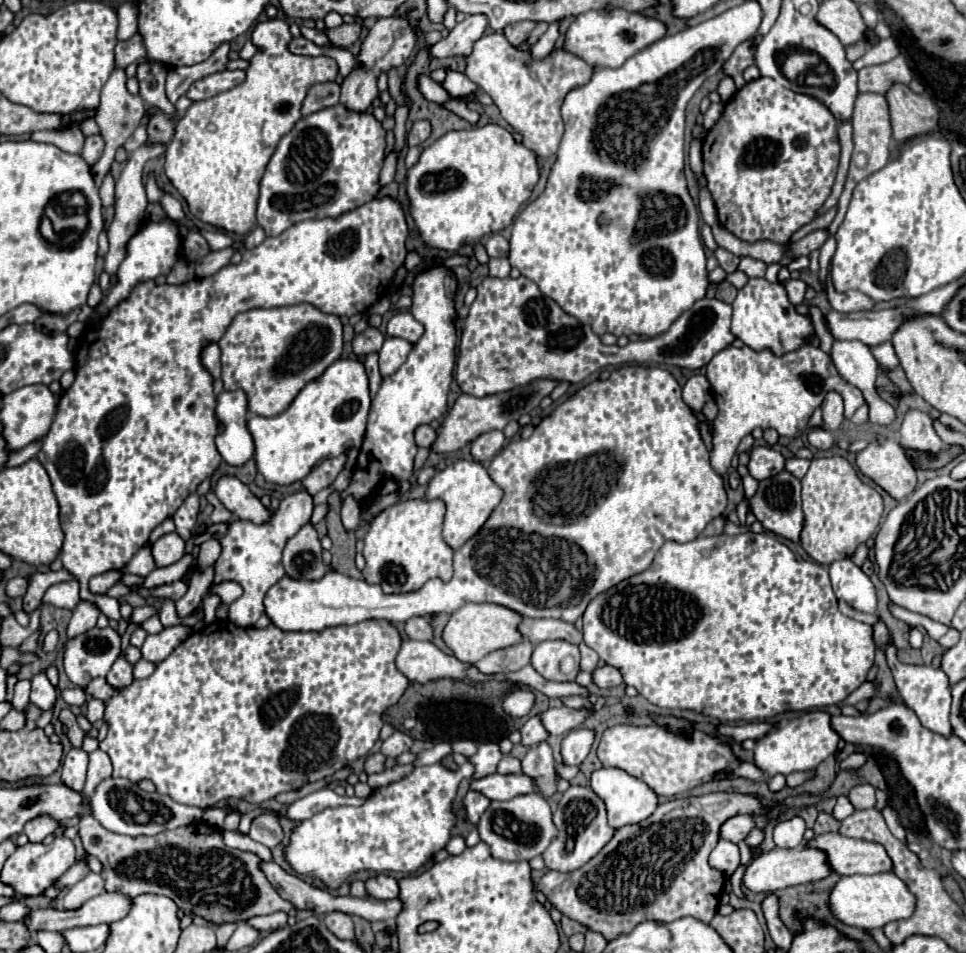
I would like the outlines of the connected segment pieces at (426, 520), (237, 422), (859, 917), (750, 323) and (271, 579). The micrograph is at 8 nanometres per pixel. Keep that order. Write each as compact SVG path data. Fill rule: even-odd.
M400 500L382 510L370 524L364 536L366 568L362 576L366 582L378 584L384 594L406 594L420 590L428 580L452 578L454 550L444 542L442 522L446 504L442 500Z
M222 392L218 396L216 416L224 424L224 432L216 436L216 448L230 466L244 466L254 458L254 440L248 430L248 398L246 392Z
M882 872L882 874L870 874L870 876L842 876L840 882L832 888L830 904L834 908L836 918L850 926L858 928L884 928L888 922L904 920L914 914L916 908L916 896L908 890L908 886L894 874L894 872Z
M750 278L748 284L738 290L732 304L732 334L740 338L748 348L760 352L764 348L772 350L776 356L798 350L808 344L808 338L816 338L814 322L810 316L800 314L788 300L788 292L780 282L768 282L766 278Z
M300 490L286 496L280 502L280 508L272 512L272 518L268 524L254 526L246 520L230 522L228 532L220 538L222 554L216 560L216 578L214 578L214 582L220 582L222 578L236 580L244 588L244 594L230 604L230 614L228 614L230 622L248 628L248 626L254 626L256 620L264 614L264 594L268 592L270 586L274 586L284 576L284 568L280 566L282 548L286 540L294 536L298 528L310 520L312 512L314 512L314 496L308 494L306 490Z

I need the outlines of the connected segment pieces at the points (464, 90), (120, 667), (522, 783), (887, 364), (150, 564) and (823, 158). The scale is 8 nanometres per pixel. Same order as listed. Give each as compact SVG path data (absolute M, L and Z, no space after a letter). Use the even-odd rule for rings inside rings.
M446 68L446 78L442 82L442 88L452 96L452 98L458 98L458 96L464 96L464 94L470 94L476 90L476 84L462 72L458 70L452 70L452 68Z
M119 657L112 666L116 668L112 668L106 676L115 676L115 688L121 689L132 683L133 666L124 657Z
M490 774L484 778L472 778L470 790L480 792L490 800L510 800L518 794L534 792L534 784L524 774Z
M890 342L880 344L880 346L874 346L874 348L872 348L872 354L876 356L878 364L884 366L884 368L894 368L894 366L898 366L898 358L896 358L894 348L892 348Z
M144 546L132 560L130 564L126 564L126 568L122 572L130 572L130 574L136 574L136 576L148 576L150 572L154 570L154 560L150 556L150 548Z
M760 76L740 88L724 106L720 120L702 140L704 176L714 198L720 224L742 242L770 240L788 244L792 234L812 222L832 192L840 162L838 120L814 96L782 88L776 80Z

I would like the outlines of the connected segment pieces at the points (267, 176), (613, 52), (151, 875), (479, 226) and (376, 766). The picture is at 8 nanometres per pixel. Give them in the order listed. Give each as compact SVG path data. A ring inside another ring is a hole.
M344 104L322 108L300 118L294 128L280 140L260 182L258 224L268 236L280 236L290 226L302 220L336 218L342 212L354 210L370 202L380 192L380 170L386 152L386 130L370 112L354 112Z
M624 8L616 10L590 10L574 18L570 28L564 34L564 50L576 54L592 68L618 68L630 56L646 50L650 44L666 36L666 24L652 16L642 16L636 12L626 12Z
M86 814L78 824L78 834L84 850L104 864L102 878L108 892L120 892L130 898L144 892L164 894L172 898L180 910L204 916L214 924L240 922L250 916L278 910L290 912L294 908L268 882L260 868L262 858L258 854L228 848L222 830L204 822L166 830L156 836L120 836L102 828L92 814Z
M486 124L448 132L424 148L418 164L408 170L412 218L428 246L456 252L464 244L510 226L538 178L536 152L516 142L506 128Z
M372 754L368 756L366 760L366 774L378 774L384 770L384 762L386 762L386 756L384 754Z

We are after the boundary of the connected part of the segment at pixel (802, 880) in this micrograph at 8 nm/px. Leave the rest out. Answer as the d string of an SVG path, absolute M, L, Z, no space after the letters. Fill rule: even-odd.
M806 840L792 848L792 850L782 850L782 848L774 848L762 856L758 856L746 870L742 882L746 888L750 888L752 892L776 892L780 888L788 888L788 886L798 886L798 884L808 884L808 882L816 882L822 880L826 876L832 874L832 866L828 862L828 856L822 848L814 848L810 846Z

